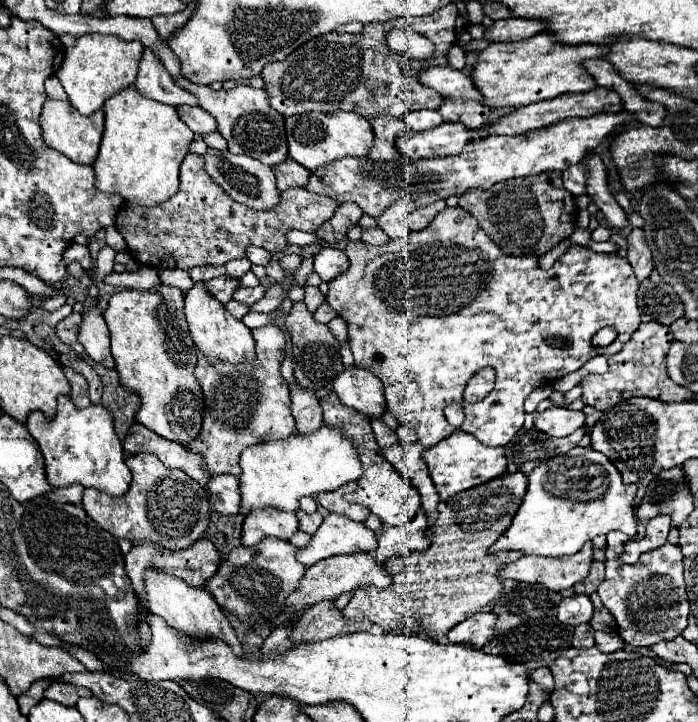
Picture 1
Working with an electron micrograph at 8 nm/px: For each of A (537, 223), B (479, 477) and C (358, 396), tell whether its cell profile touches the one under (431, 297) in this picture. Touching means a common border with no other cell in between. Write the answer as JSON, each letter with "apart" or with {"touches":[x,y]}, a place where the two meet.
{"A":{"touches":[491,238]},"B":{"touches":[470,435]},"C":{"touches":[378,379]}}

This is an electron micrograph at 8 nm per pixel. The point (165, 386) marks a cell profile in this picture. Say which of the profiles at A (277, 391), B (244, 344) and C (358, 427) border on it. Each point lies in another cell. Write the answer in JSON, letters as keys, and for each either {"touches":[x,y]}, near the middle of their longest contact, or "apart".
{"A":{"touches":[202,398]},"B":{"touches":[187,323]},"C":"apart"}

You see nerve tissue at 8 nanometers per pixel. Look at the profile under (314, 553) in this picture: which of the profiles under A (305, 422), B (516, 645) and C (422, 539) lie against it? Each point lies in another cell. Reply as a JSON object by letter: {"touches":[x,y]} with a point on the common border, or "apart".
{"A":"apart","B":"apart","C":{"touches":[376,542]}}

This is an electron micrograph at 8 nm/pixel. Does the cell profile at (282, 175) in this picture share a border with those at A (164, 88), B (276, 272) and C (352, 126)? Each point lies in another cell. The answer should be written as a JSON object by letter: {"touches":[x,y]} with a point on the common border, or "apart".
{"A":"apart","B":"apart","C":{"touches":[300,164]}}

